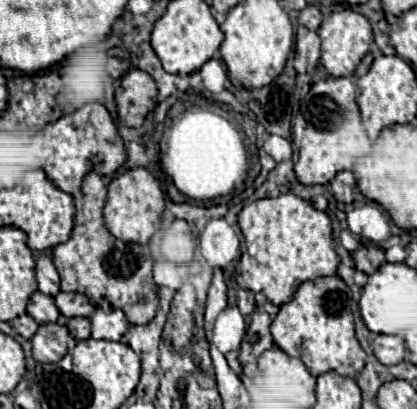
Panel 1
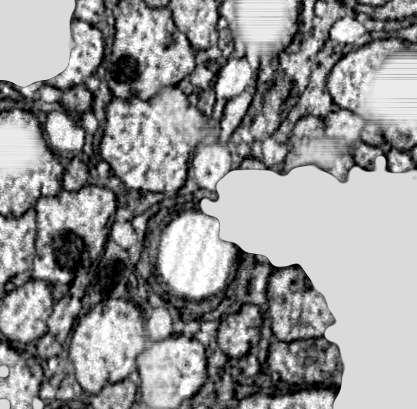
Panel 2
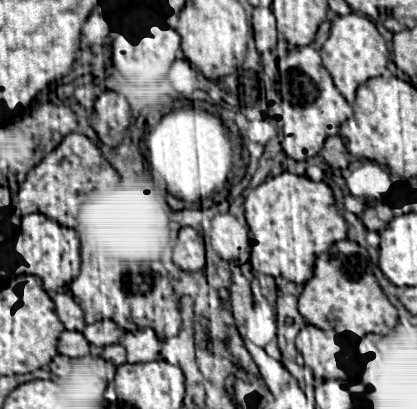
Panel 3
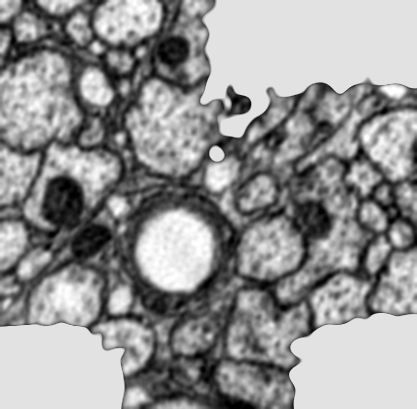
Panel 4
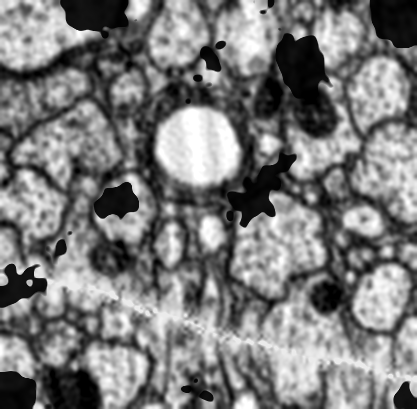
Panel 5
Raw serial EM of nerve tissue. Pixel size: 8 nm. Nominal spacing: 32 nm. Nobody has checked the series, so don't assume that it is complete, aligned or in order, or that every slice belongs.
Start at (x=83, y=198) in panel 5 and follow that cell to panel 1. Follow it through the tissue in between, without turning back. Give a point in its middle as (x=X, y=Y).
(x=93, y=264)

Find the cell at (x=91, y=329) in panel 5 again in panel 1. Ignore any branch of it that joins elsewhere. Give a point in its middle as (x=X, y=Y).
(x=81, y=329)

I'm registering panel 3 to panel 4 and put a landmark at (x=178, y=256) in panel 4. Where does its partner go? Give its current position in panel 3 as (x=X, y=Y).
(x=185, y=149)

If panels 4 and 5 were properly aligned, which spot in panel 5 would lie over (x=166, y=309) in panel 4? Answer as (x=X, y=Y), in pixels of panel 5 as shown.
(x=167, y=95)

